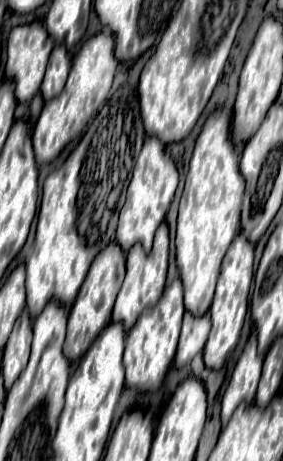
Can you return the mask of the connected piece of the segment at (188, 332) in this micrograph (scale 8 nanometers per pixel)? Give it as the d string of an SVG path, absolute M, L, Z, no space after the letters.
M185 311L183 325L181 325L181 337L179 337L179 345L177 345L175 367L181 369L183 365L189 365L191 359L203 351L209 329L211 329L209 313L201 315L201 317L193 317L193 313Z

